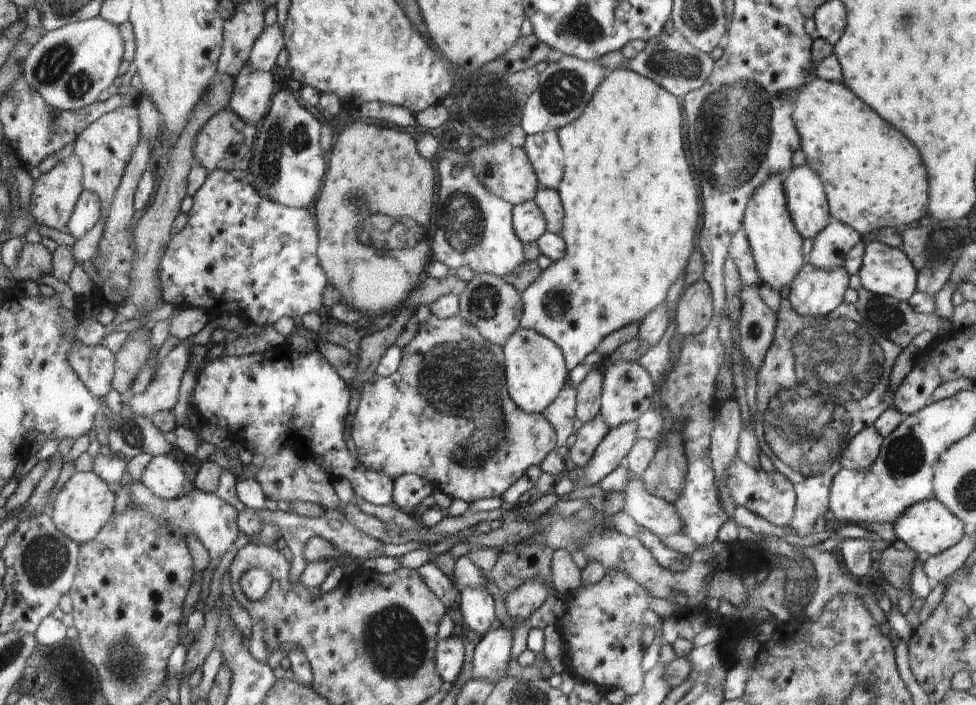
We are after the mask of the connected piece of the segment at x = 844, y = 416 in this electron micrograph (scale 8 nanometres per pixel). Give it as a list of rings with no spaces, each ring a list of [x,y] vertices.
[[[781,298],[780,300],[780,308],[776,316],[774,340],[772,346],[768,349],[768,352],[766,352],[764,360],[762,360],[760,370],[757,372],[757,413],[752,420],[752,424],[755,425],[755,436],[761,452],[770,458],[775,470],[783,474],[787,479],[790,479],[795,486],[797,502],[795,505],[795,514],[791,519],[790,528],[792,528],[799,536],[808,536],[812,530],[814,530],[816,518],[824,516],[830,508],[831,483],[835,474],[842,467],[840,457],[844,453],[846,446],[850,443],[850,440],[859,433],[860,430],[866,429],[867,426],[874,425],[887,409],[894,406],[894,397],[890,397],[889,389],[890,373],[896,362],[896,358],[898,358],[898,355],[902,352],[903,348],[891,340],[888,340],[888,338],[882,338],[879,343],[879,337],[882,336],[876,332],[876,326],[874,326],[872,322],[862,320],[862,316],[860,316],[860,312],[858,312],[855,304],[841,302],[834,310],[832,310],[832,312],[830,312],[830,314],[827,314],[826,317],[812,317],[800,316],[800,314],[794,312],[794,308],[792,308],[789,298]]]

